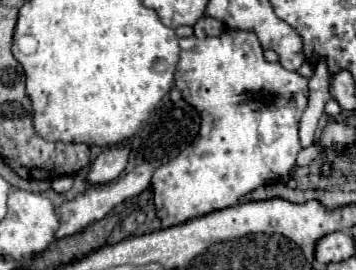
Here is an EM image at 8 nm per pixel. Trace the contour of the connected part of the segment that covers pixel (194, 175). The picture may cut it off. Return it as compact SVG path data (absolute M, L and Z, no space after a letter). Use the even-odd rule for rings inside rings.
M227 29L223 35L207 39L185 37L179 47L181 59L175 69L175 85L183 93L183 99L201 113L201 131L189 149L161 165L153 175L153 199L163 227L181 225L193 217L237 205L247 193L267 181L289 175L301 151L299 119L309 103L309 79L297 71L283 69L279 63L269 63L251 31Z

